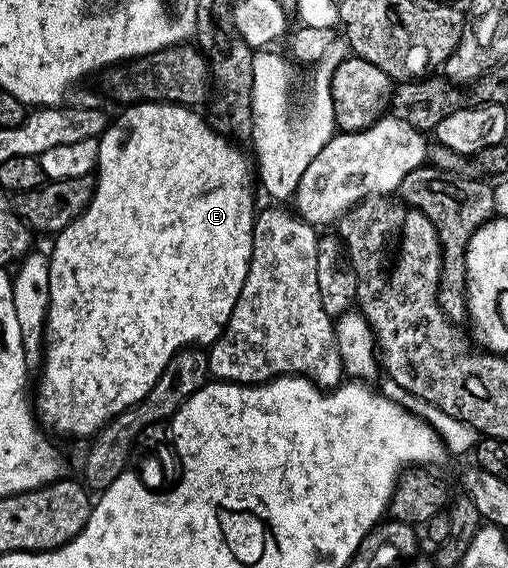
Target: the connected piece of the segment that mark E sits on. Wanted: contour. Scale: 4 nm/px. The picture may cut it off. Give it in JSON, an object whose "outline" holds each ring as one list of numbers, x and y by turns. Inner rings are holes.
{"outline":[[129,104,122,111,116,120,114,117,113,123,103,135,98,137,99,163,94,177,95,193,89,206,54,237,55,245,49,248,49,310,43,331,43,362,38,373,39,393,33,396,33,408,44,429,52,428,63,436,94,437,114,416,147,397,157,378,161,378,161,370,165,370,179,349,214,344,229,322,231,305,237,302,239,288,245,286,253,250,257,176,252,161,247,161,246,154,235,145,238,143,212,128,206,115,198,116,194,107,185,104]]}

